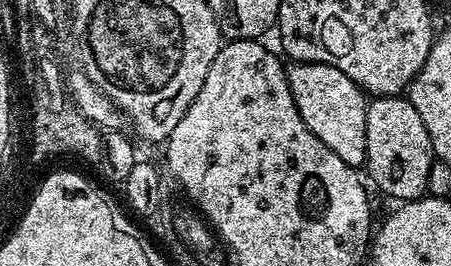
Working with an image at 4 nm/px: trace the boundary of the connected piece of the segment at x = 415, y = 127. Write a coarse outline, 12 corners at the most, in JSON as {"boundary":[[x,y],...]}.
{"boundary":[[404,95],[367,104],[364,171],[393,202],[427,193],[434,162]]}

